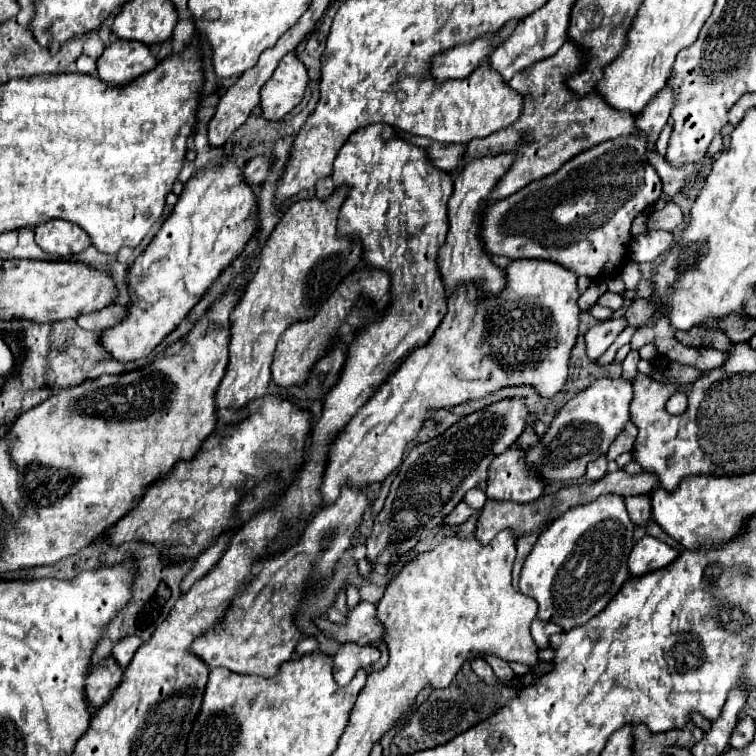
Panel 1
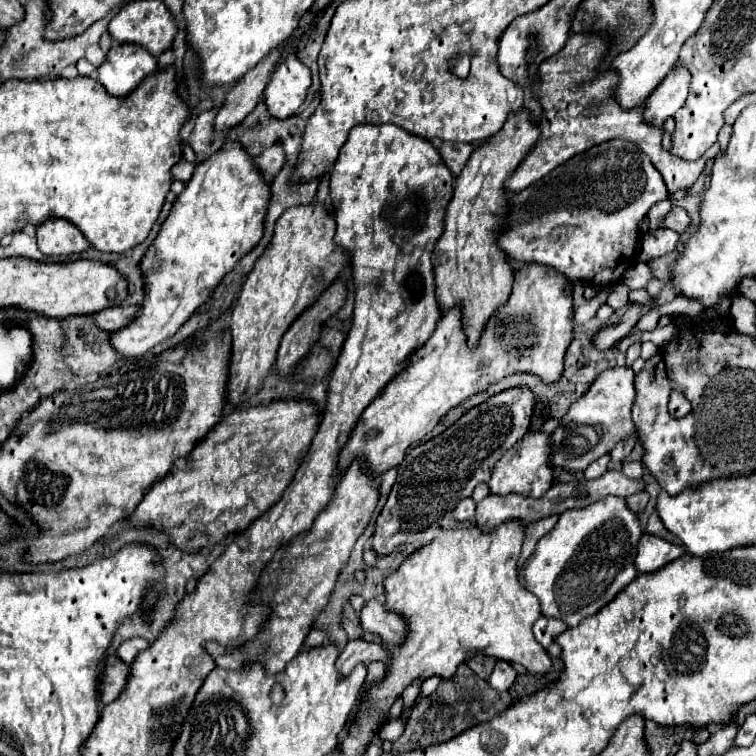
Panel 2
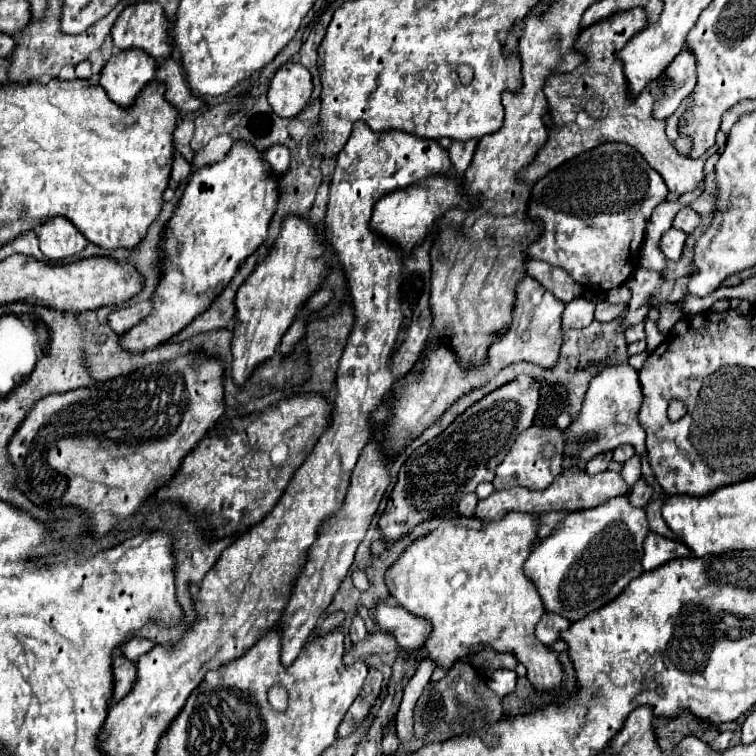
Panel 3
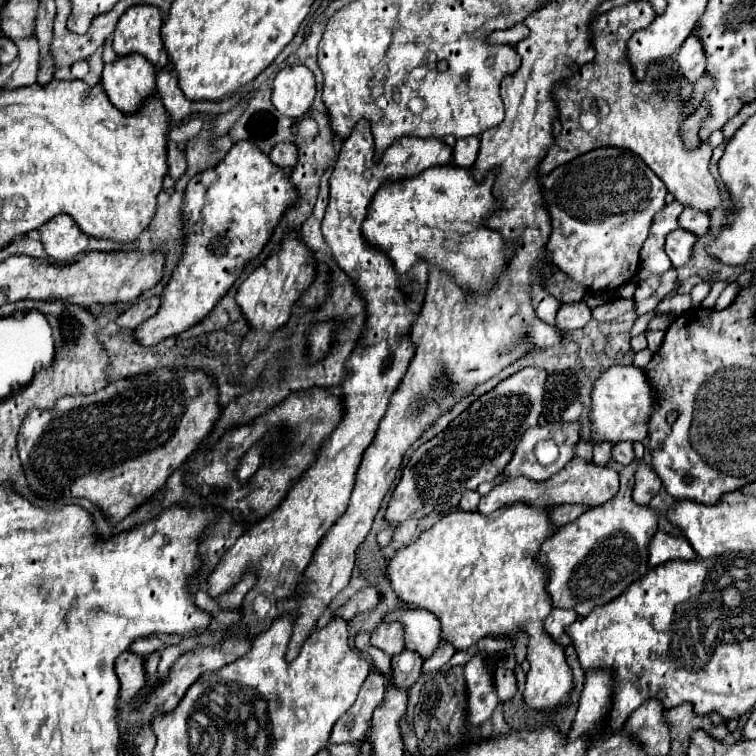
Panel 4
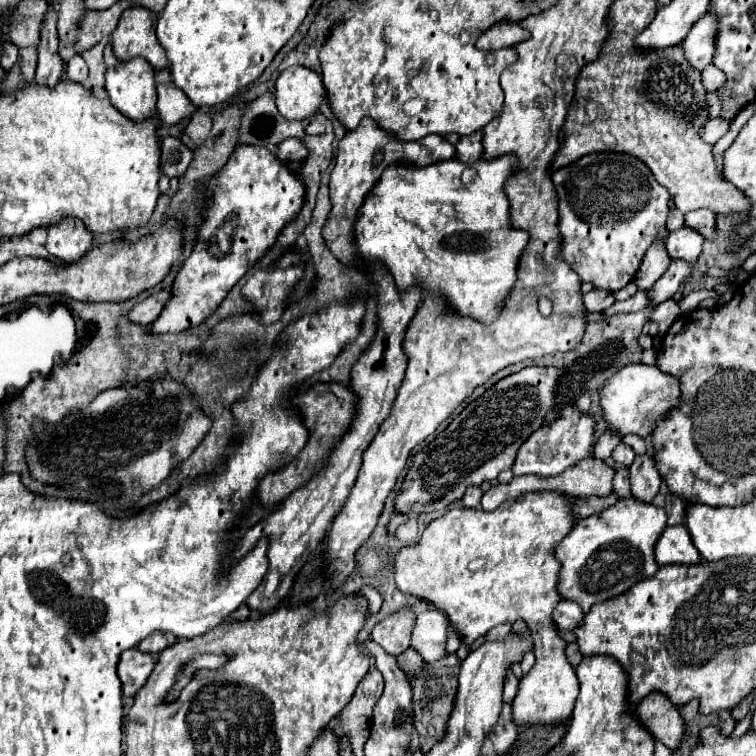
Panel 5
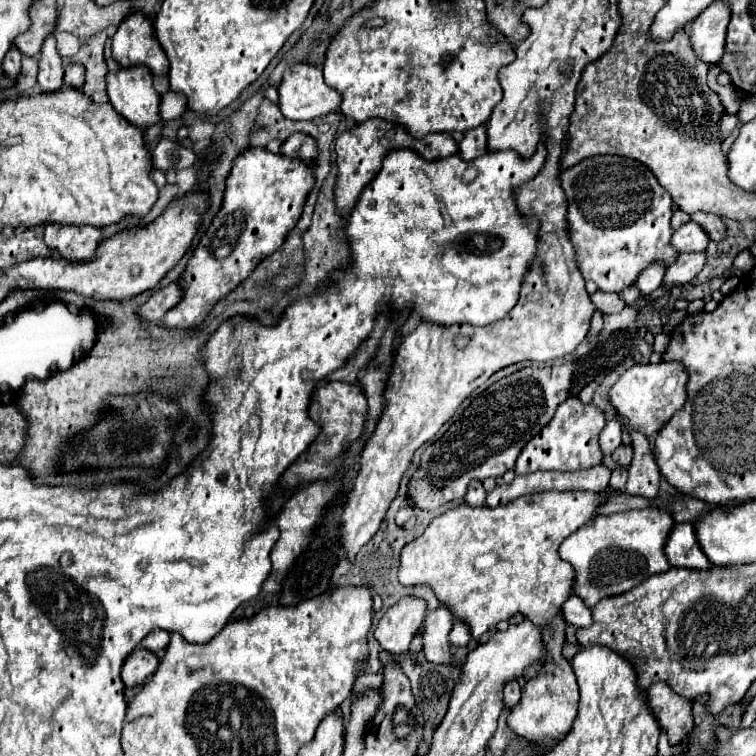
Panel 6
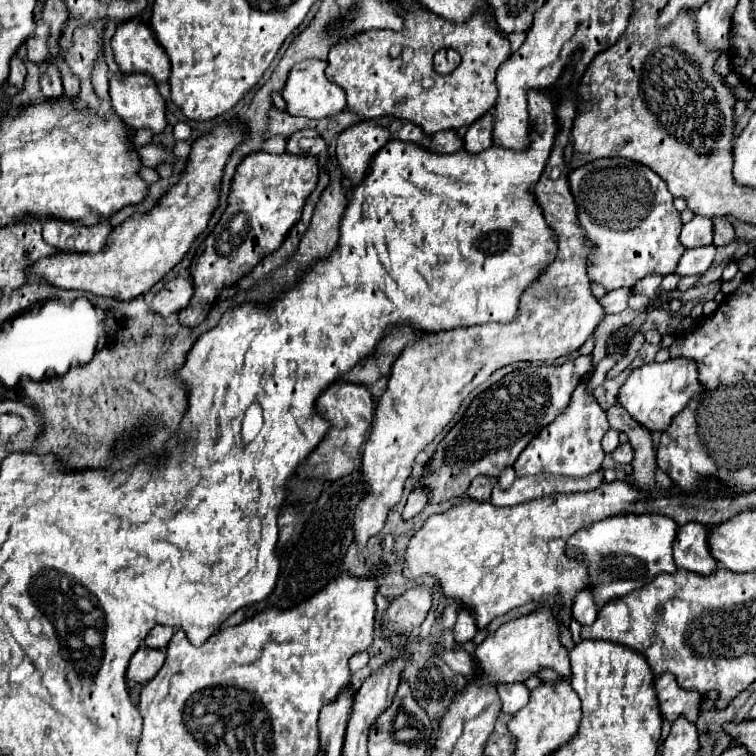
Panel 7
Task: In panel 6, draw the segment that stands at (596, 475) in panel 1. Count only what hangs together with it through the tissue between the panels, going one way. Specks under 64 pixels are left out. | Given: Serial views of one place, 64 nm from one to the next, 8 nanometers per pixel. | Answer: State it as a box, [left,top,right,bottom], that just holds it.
[600,420,622,454]

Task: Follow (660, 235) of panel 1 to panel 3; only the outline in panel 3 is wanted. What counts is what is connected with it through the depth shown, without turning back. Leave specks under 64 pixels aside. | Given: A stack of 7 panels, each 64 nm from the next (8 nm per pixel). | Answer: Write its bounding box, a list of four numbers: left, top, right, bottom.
[660,228,688,262]

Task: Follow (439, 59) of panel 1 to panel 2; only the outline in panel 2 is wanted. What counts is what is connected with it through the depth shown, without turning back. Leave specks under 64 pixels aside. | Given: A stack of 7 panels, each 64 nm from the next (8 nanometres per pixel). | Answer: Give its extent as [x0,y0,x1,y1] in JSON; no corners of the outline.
[450,56,470,78]

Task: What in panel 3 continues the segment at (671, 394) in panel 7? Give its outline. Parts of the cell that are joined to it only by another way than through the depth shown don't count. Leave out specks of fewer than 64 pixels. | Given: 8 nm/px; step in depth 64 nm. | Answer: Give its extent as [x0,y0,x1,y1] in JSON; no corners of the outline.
[566,364,646,460]

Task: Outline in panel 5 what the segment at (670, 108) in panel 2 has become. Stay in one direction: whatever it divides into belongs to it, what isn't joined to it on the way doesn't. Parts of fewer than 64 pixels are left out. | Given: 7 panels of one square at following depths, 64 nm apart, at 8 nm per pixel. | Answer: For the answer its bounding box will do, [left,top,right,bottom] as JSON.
[684,12,720,70]

